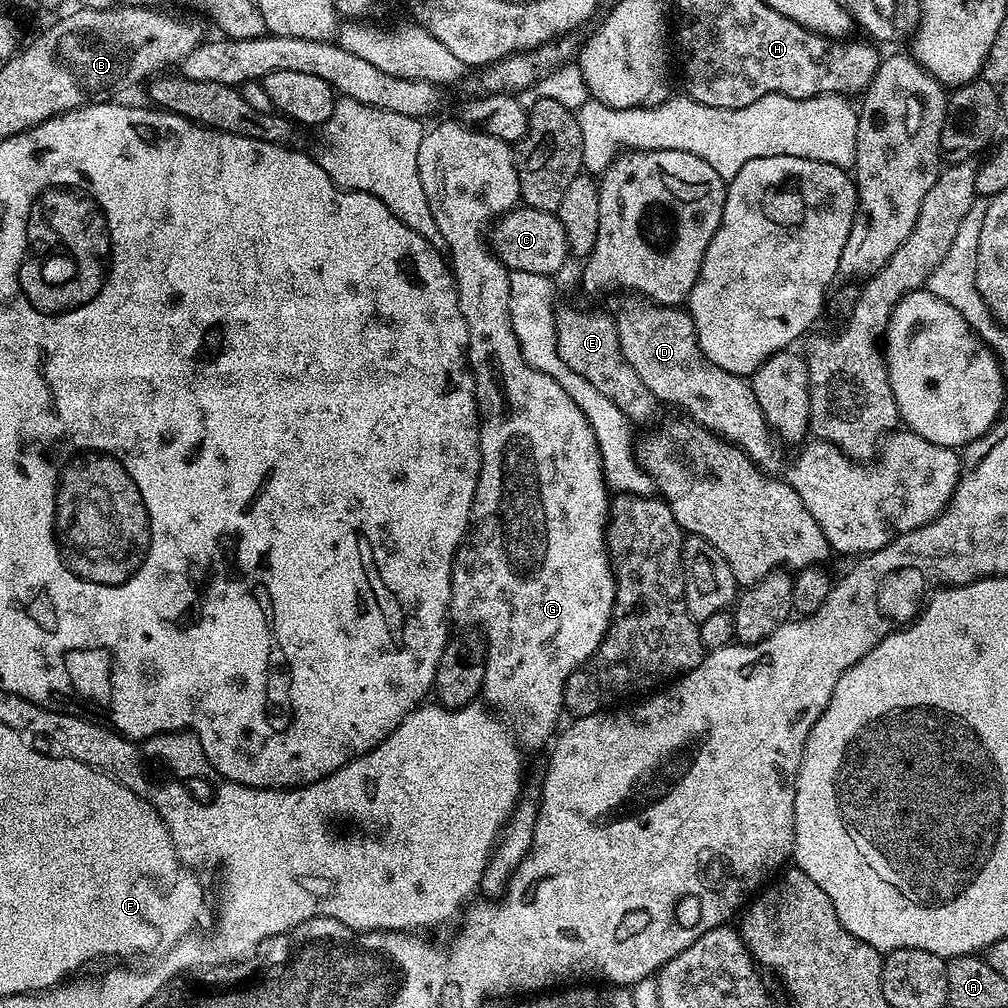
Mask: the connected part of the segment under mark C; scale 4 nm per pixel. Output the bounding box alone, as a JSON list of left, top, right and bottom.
[490,206,570,277]

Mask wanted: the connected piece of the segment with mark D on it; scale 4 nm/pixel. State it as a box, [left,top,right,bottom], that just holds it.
[615,302,776,468]

